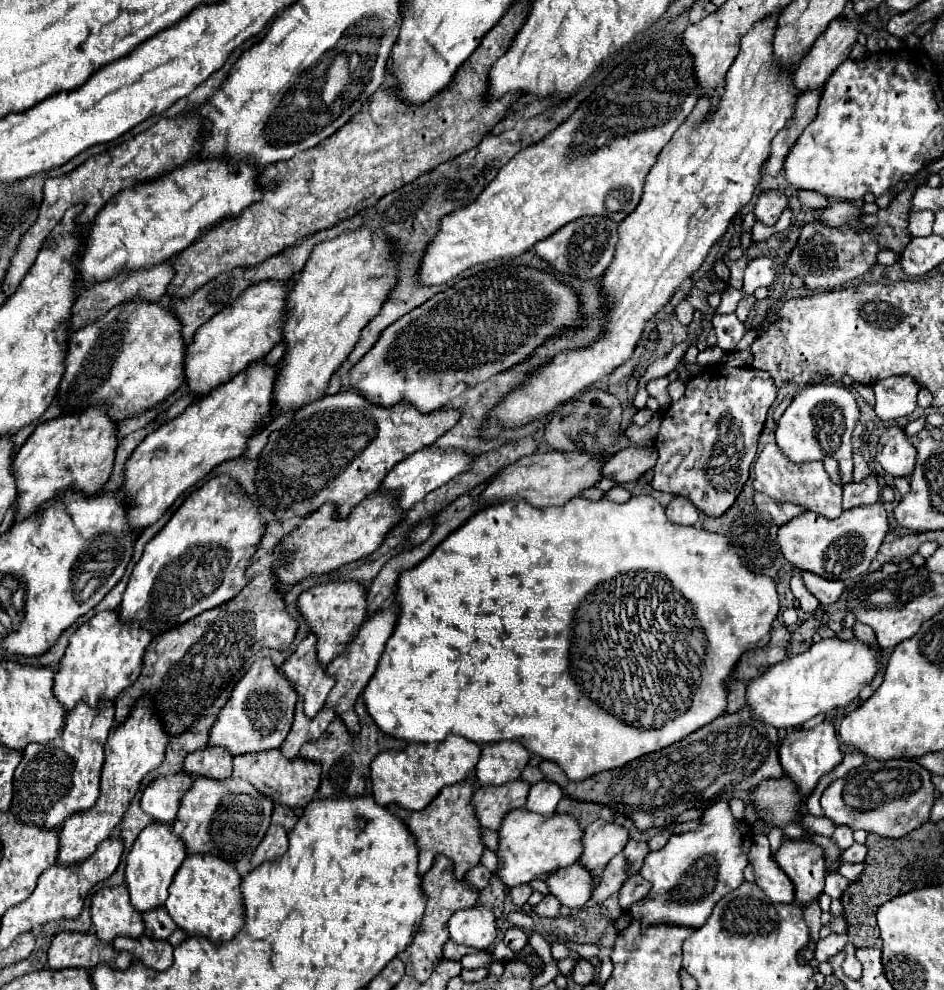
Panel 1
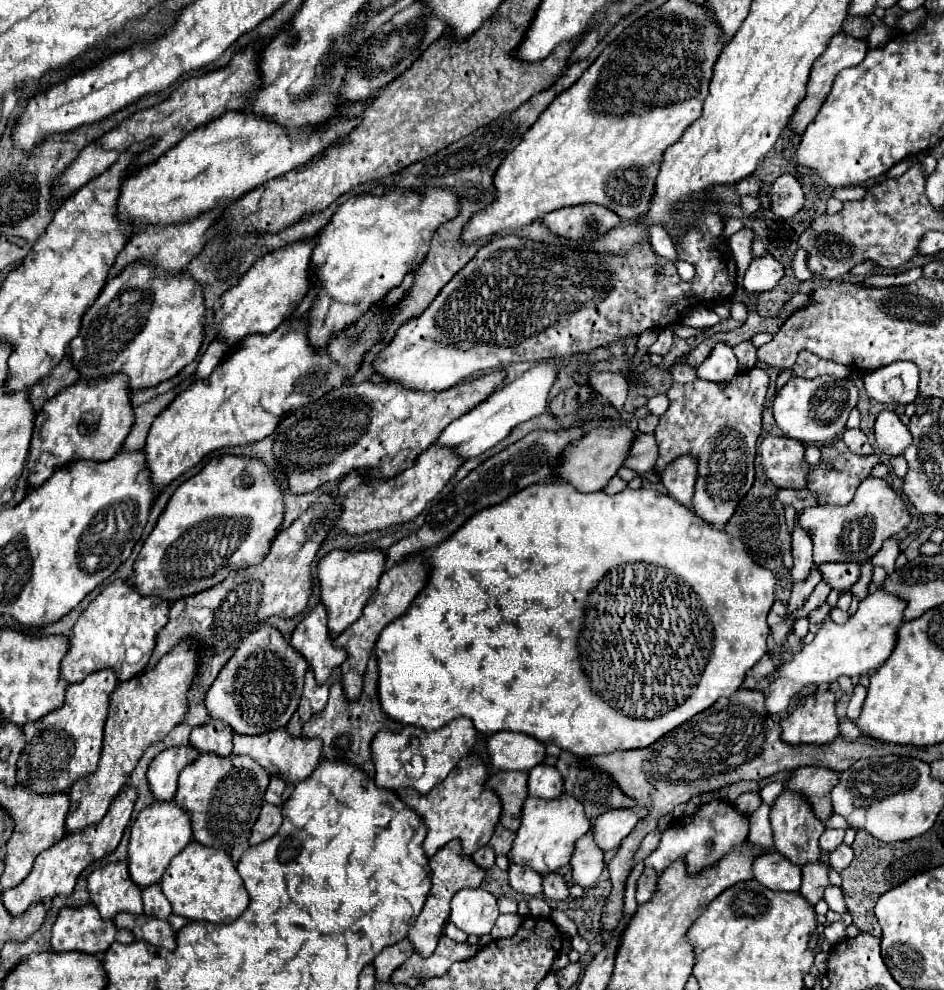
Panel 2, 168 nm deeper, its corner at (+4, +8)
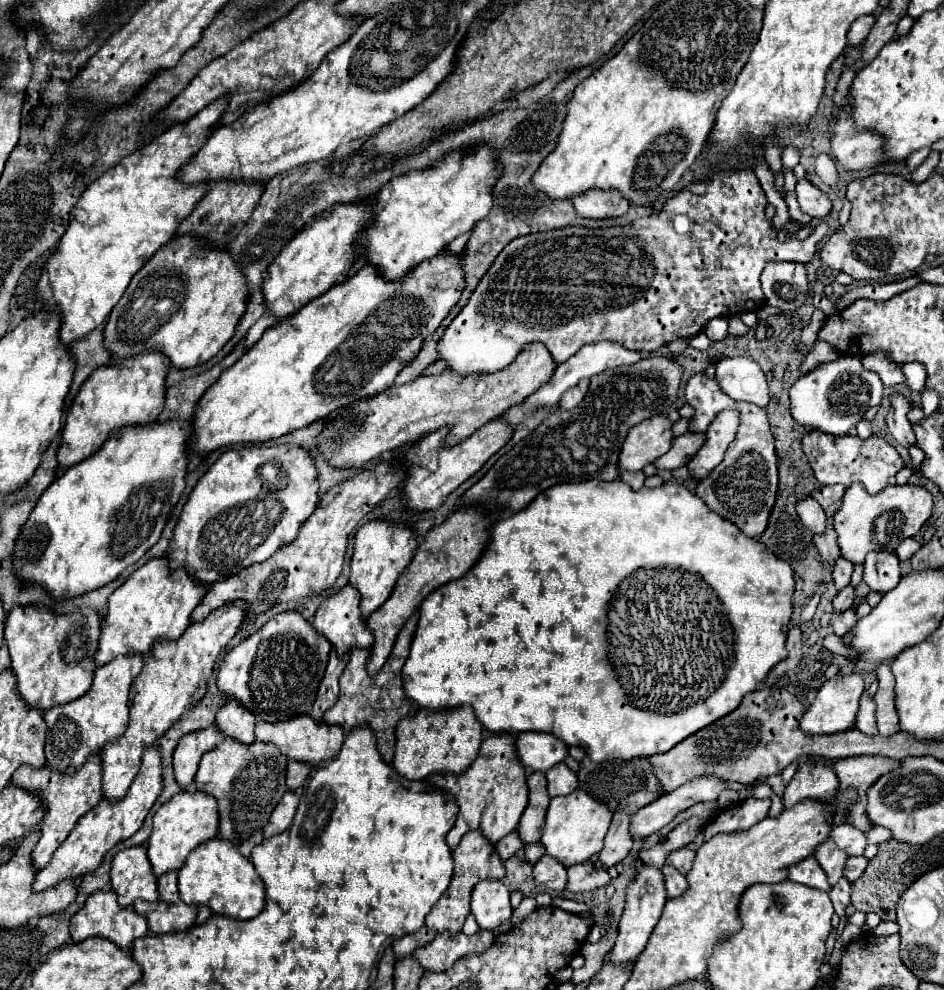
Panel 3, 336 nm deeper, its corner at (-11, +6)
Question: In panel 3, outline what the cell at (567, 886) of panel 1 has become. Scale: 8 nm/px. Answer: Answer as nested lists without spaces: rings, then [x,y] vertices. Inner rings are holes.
[[[613,814],[609,832],[605,836],[605,846],[599,852],[599,860],[605,868],[611,868],[617,862],[621,862],[633,846],[633,840],[629,834],[629,818],[631,818],[629,814]]]

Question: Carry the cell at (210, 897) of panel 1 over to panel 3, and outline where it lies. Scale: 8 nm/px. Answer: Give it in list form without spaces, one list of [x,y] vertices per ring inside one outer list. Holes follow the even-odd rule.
[[[221,838],[207,840],[189,854],[185,866],[179,870],[179,894],[185,904],[203,904],[209,906],[213,914],[235,920],[255,918],[265,906],[265,886],[255,872],[255,866],[243,858],[233,844]]]

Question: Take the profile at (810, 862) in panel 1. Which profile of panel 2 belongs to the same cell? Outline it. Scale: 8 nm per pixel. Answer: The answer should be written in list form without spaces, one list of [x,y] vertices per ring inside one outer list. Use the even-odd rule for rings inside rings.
[[[784,790],[770,812],[770,822],[772,822],[772,830],[774,830],[774,846],[780,854],[784,854],[790,862],[804,866],[808,862],[816,862],[820,858],[820,846],[818,846],[818,838],[824,830],[824,822],[818,820],[812,812],[812,806],[808,804],[806,796],[800,794],[792,794],[792,790]]]

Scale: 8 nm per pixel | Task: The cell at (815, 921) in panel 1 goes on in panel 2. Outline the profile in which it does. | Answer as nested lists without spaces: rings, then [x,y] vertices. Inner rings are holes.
[[[816,860],[816,862],[810,862],[808,866],[802,868],[802,888],[800,888],[800,894],[804,898],[808,898],[812,904],[816,904],[826,886],[828,886],[828,864],[822,862],[822,860]]]

